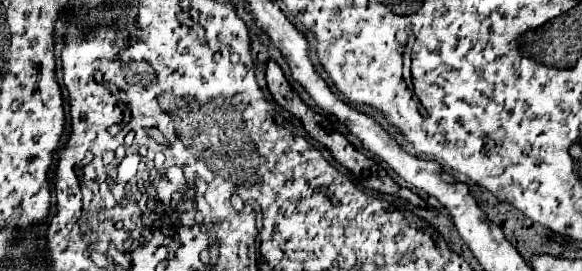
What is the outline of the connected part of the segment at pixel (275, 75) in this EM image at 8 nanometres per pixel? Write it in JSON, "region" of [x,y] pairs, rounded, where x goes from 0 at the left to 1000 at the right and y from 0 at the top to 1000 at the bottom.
{"region":[[[462,229],[459,236],[459,317],[462,317],[462,339],[469,347],[469,362],[476,369],[476,384],[483,384],[486,399],[500,406],[507,428],[524,391],[517,369],[507,362],[497,303],[490,295],[483,251],[473,229]]]}

